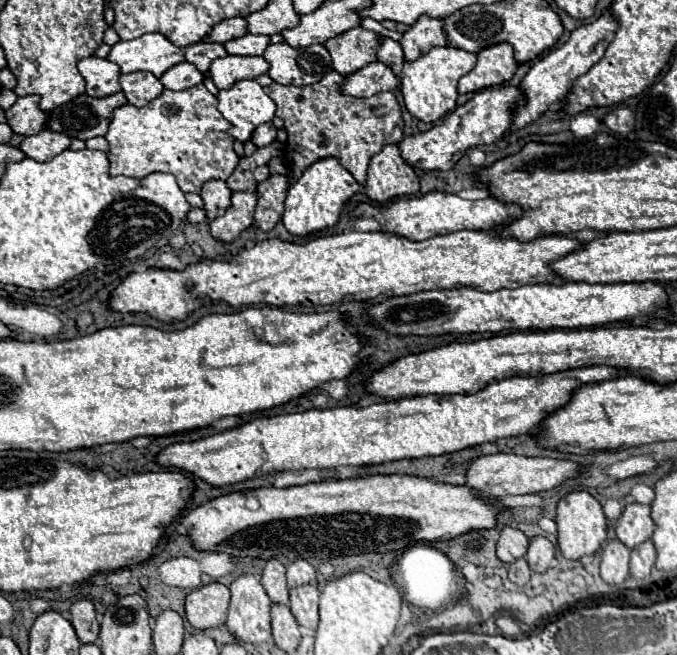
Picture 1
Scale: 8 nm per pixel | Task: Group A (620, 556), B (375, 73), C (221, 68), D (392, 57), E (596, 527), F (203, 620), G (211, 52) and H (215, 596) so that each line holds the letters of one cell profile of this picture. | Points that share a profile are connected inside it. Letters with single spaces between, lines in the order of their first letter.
A
B
C
D
E
F H
G

